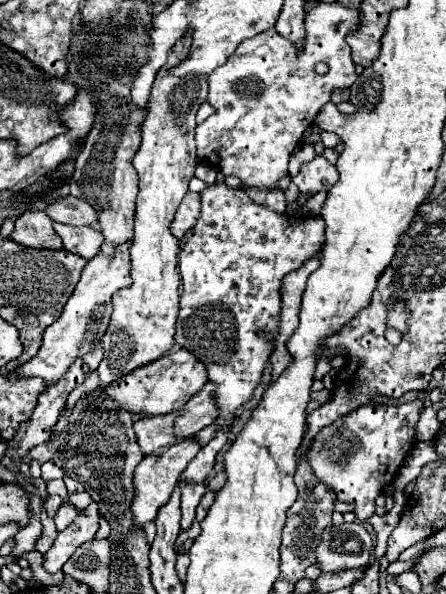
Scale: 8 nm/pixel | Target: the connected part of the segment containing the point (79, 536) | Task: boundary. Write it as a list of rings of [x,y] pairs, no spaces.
[[[93,501],[87,509],[85,515],[79,515],[65,531],[61,531],[53,543],[53,547],[43,555],[43,569],[47,573],[57,573],[61,571],[63,563],[75,553],[75,549],[93,539],[99,529],[99,513],[97,513],[97,503]]]

